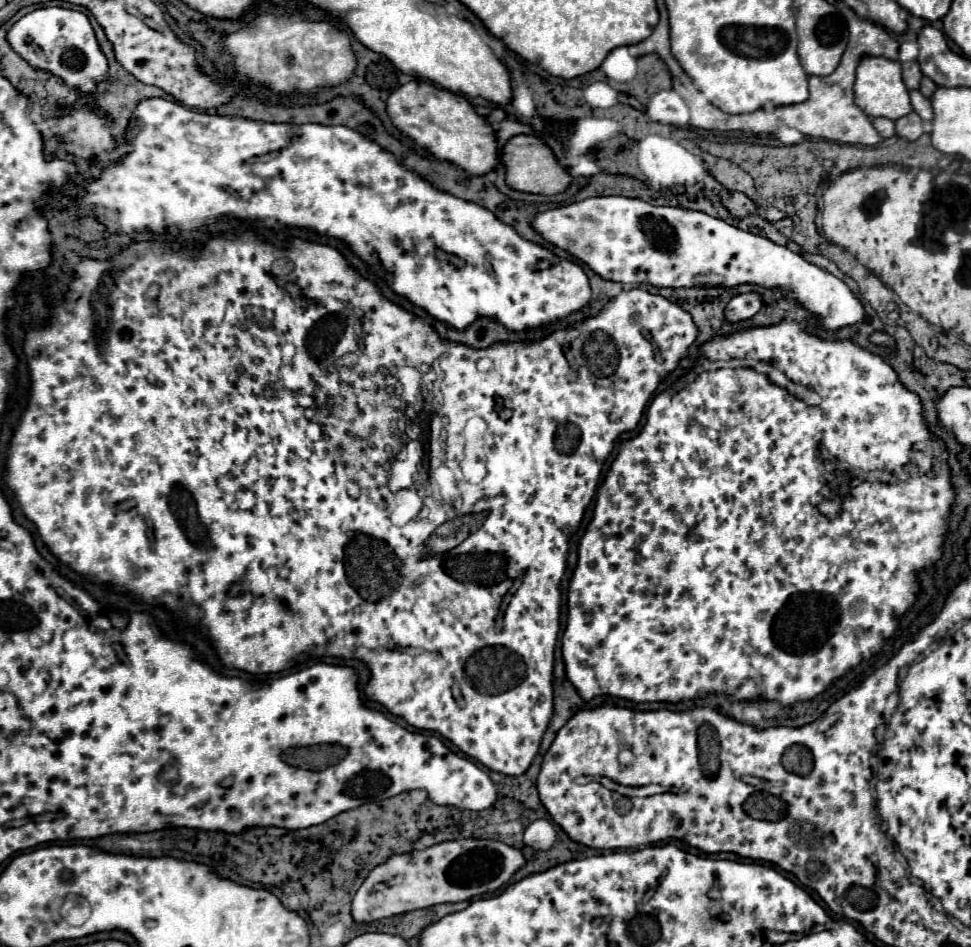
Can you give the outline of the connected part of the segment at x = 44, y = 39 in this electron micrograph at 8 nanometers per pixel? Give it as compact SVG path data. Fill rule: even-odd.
M41 7L33 13L21 17L9 31L7 41L17 55L21 55L27 63L37 69L45 69L59 79L63 79L69 87L91 93L95 87L105 81L107 75L107 59L101 53L91 23L85 13L65 9L65 7Z

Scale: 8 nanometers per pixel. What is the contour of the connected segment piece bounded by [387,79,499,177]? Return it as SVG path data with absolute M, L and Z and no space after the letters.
M415 79L389 95L387 115L401 135L413 139L437 159L465 169L469 175L485 175L499 163L493 127L489 127L459 93L451 93L433 83Z

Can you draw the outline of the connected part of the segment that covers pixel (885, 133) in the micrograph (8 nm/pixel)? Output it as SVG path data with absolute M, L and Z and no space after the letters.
M877 117L877 119L873 119L873 125L881 137L893 137L895 135L895 123L891 119Z

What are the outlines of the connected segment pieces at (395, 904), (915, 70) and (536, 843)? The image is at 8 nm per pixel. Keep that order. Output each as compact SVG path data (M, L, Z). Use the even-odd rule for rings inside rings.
M461 839L445 841L423 851L393 855L383 865L375 867L353 897L353 919L371 923L383 917L427 909L439 903L457 903L503 887L521 867L525 857L519 849L491 839Z
M905 61L905 63L901 63L901 67L903 67L903 81L905 81L905 85L909 89L919 89L919 81L921 81L923 73L921 73L917 61Z
M539 819L539 821L533 821L527 829L525 829L525 845L533 847L533 849L541 849L541 851L547 851L553 843L555 843L555 827L551 821L547 819Z

